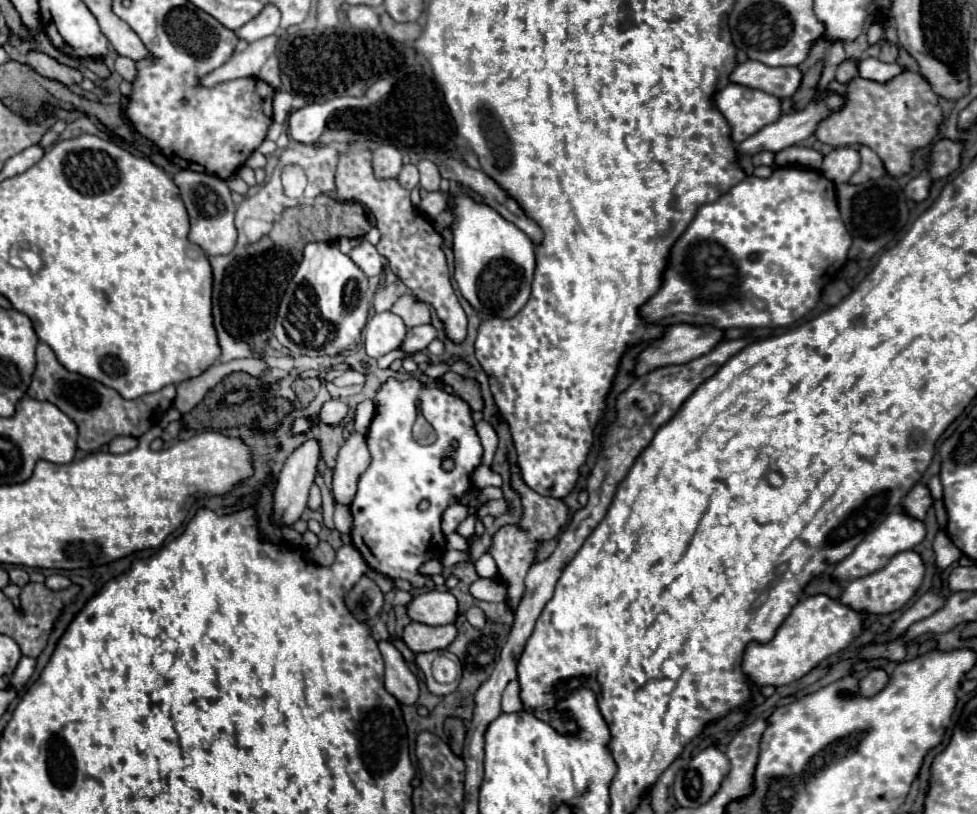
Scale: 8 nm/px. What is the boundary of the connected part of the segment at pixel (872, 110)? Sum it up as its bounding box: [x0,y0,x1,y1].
[816,72,942,176]

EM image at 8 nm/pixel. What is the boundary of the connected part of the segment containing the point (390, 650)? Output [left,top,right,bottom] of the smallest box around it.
[378,642,418,706]

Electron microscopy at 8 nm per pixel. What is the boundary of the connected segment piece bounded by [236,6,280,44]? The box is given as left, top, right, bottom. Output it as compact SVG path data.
M266 6L256 18L252 18L252 22L244 24L236 32L236 36L242 38L242 40L246 40L248 44L252 44L252 42L256 42L260 38L276 34L278 24L280 24L280 12L274 6Z

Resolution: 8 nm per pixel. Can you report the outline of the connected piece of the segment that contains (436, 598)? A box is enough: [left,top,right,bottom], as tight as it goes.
[406,592,458,626]

